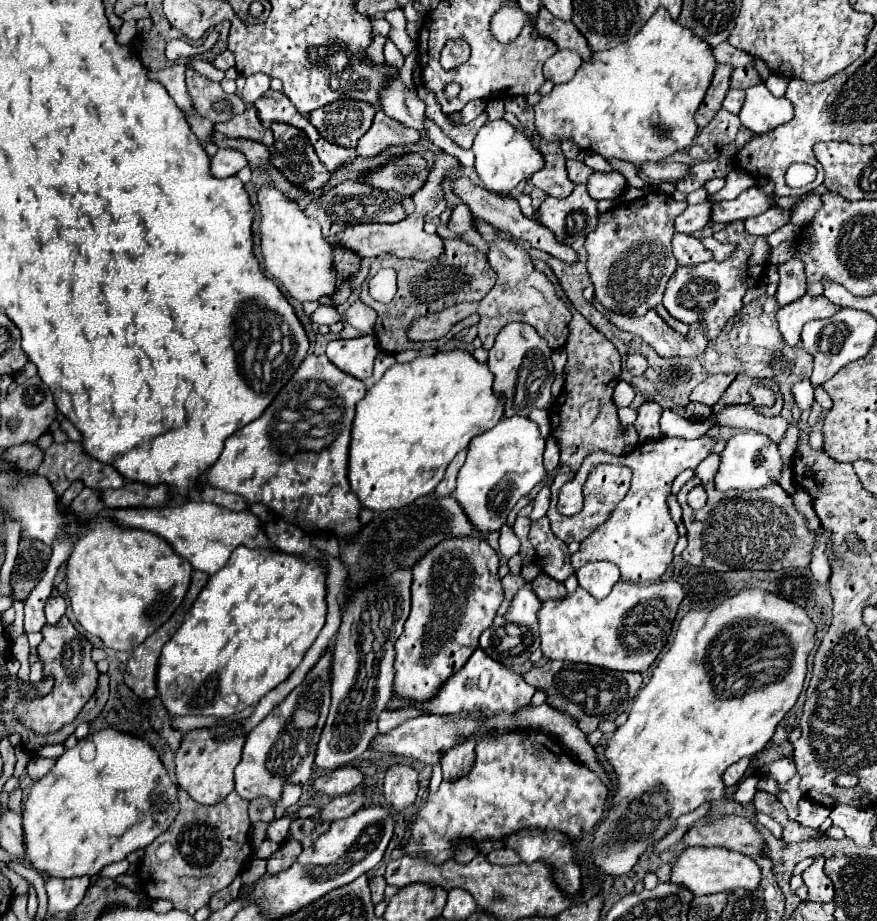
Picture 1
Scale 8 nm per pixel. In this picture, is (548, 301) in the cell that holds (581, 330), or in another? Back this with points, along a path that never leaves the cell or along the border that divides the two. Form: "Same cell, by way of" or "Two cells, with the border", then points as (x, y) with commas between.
Two cells, with the border (533, 265), (537, 271), (543, 272), (550, 282), (554, 284), (557, 296), (563, 300), (571, 312), (572, 319), (568, 326), (569, 334), (564, 347)

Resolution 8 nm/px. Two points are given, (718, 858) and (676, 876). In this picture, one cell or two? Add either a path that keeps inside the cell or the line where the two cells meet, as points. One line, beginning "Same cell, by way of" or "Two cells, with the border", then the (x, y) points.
Same cell, by way of (697, 869)

